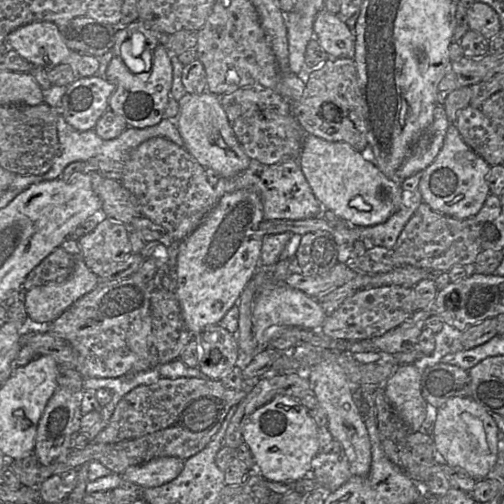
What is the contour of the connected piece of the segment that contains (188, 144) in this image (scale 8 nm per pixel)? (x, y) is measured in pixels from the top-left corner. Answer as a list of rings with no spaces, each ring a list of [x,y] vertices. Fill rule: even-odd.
[[[205,91],[201,94],[185,94],[178,101],[180,111],[175,119],[184,147],[204,168],[214,169],[221,177],[231,178],[244,171],[251,159],[244,152],[229,123],[220,102],[220,96]]]

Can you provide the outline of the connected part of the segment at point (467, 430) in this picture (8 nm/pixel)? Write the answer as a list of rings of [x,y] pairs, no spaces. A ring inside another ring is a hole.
[[[452,397],[437,409],[431,438],[445,464],[464,469],[477,481],[487,478],[495,466],[502,433],[490,412],[471,397]]]

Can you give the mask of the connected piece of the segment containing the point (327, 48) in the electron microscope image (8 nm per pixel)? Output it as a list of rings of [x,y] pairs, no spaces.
[[[320,10],[313,24],[314,38],[330,58],[353,58],[354,31],[338,15]]]

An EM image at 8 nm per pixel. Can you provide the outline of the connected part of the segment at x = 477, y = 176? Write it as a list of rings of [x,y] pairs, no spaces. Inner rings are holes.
[[[450,123],[443,145],[434,161],[422,172],[419,190],[424,203],[433,210],[456,219],[476,215],[489,195],[486,177],[491,166],[462,139],[457,127]]]

